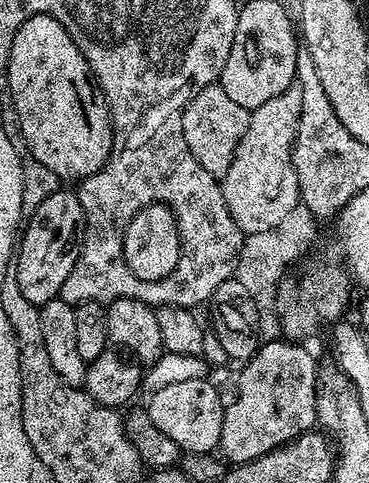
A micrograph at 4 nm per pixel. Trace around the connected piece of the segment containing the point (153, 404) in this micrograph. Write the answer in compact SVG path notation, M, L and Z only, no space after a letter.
M207 378L177 381L175 385L166 385L166 389L151 392L149 399L152 400L146 404L150 421L154 421L154 425L162 429L166 437L170 437L170 441L177 443L181 452L215 452L220 446L226 403L225 400L220 400L215 385L208 382Z

